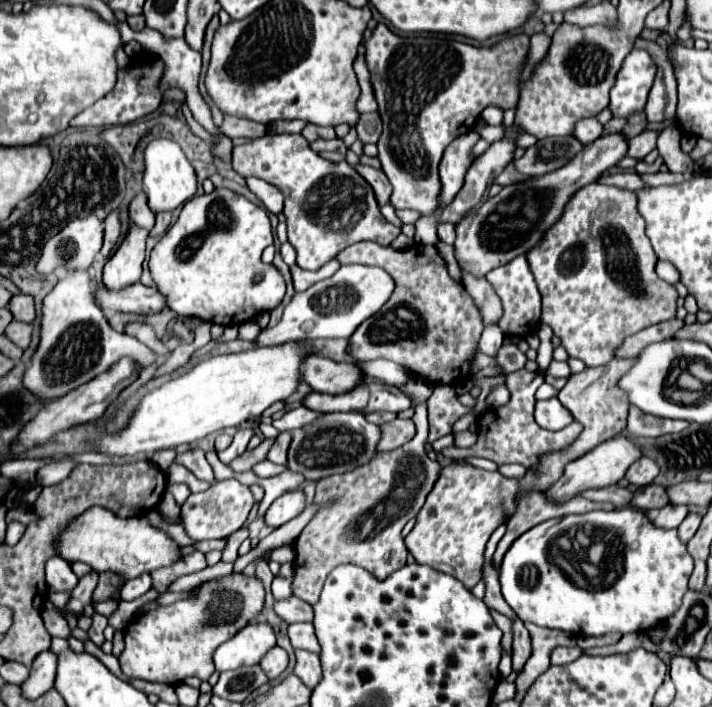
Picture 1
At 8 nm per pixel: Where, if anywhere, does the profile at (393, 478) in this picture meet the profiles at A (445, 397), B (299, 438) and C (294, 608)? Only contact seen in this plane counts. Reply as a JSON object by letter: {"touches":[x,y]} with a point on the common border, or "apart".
{"A":{"touches":[428,422]},"B":{"touches":[347,472]},"C":{"touches":[302,599]}}

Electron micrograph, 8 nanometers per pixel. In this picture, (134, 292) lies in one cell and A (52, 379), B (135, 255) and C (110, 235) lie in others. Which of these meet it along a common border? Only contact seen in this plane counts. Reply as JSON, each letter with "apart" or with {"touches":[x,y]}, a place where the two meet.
{"A":{"touches":[97,303]},"B":{"touches":[120,288]},"C":"apart"}

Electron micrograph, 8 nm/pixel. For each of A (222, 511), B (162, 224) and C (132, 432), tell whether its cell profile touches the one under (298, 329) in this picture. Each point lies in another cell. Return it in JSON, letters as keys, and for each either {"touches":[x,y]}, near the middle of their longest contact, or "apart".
{"A":"apart","B":"apart","C":{"touches":[280,344]}}

